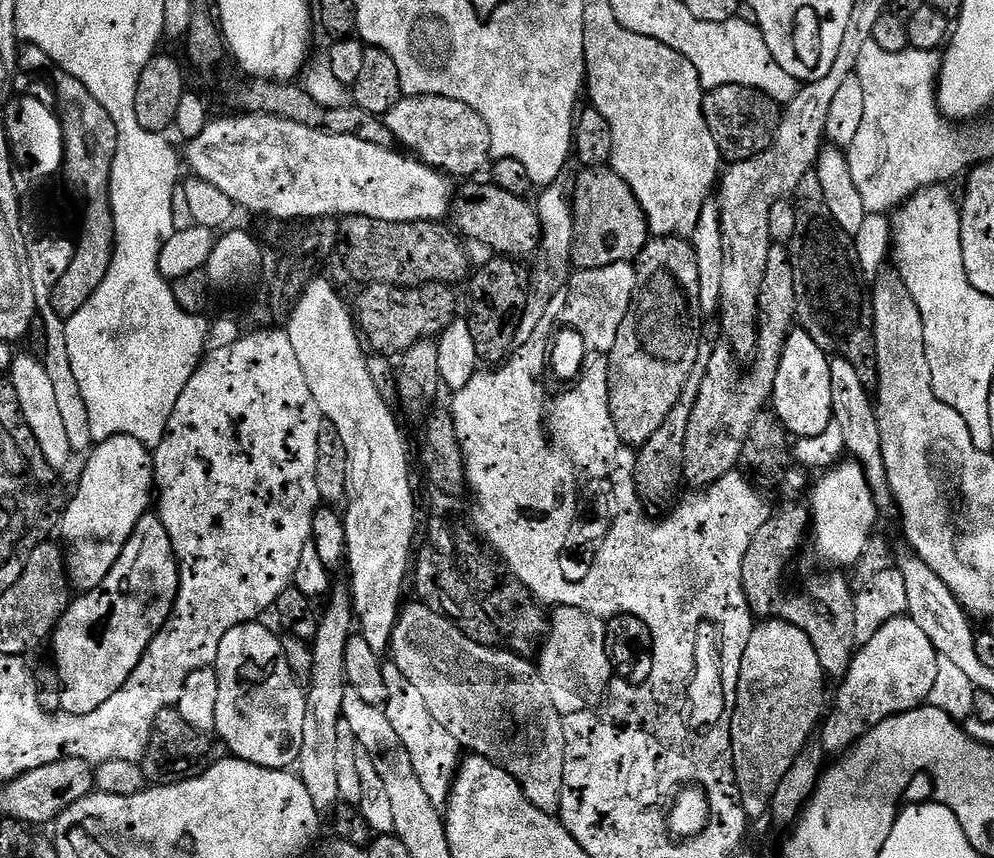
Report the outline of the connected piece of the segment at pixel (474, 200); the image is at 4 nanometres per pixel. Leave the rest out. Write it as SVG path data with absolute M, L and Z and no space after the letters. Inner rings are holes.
M470 182L470 184L463 188L461 194L459 191L457 200L453 205L452 211L452 219L454 218L453 225L455 229L465 238L472 241L482 242L482 244L486 244L486 246L490 246L490 250L499 254L501 257L504 258L524 258L520 256L528 256L527 258L535 257L536 251L540 249L540 219L538 218L538 214L536 213L535 207L525 197L522 196L515 196L514 194L506 194L506 190L502 190L499 188L497 184L493 184L490 182L485 182L485 184L472 184L476 182Z

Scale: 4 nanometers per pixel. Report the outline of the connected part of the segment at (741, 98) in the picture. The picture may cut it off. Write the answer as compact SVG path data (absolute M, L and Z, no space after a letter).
M718 86L704 97L704 117L718 142L721 157L729 165L762 154L778 134L782 108L777 101L750 86Z

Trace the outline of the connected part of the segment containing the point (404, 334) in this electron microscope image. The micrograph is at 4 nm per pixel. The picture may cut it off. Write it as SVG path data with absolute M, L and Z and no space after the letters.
M369 284L363 291L360 301L354 304L358 328L380 354L403 354L418 342L439 338L458 319L455 291L446 284L420 284L416 288Z

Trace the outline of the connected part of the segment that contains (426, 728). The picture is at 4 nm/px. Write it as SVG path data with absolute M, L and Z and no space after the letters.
M384 664L384 677L388 691L386 711L390 724L394 726L404 749L410 754L410 760L414 762L414 772L418 774L430 802L438 806L447 805L452 795L452 781L456 779L456 769L459 768L462 759L460 743L454 738L454 734L450 734L450 730L446 730L446 726L442 726L428 713L422 694L405 678L402 670L398 670L396 664Z

